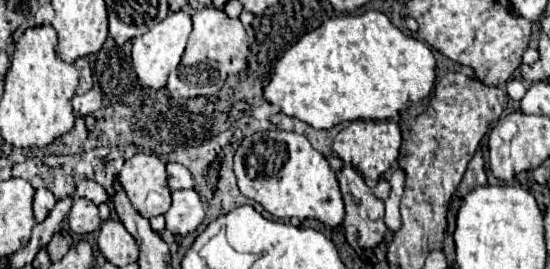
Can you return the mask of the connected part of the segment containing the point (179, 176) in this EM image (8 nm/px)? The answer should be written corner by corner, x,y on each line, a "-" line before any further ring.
168,162
168,186
172,192
176,190
188,190
188,188
194,188
194,182
192,182
192,174
186,166
182,164
174,164
174,162

